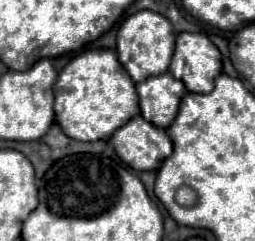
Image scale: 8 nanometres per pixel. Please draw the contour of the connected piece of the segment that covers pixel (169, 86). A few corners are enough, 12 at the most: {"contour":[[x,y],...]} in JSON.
{"contour":[[170,72],[136,84],[141,115],[168,128],[186,88]]}

